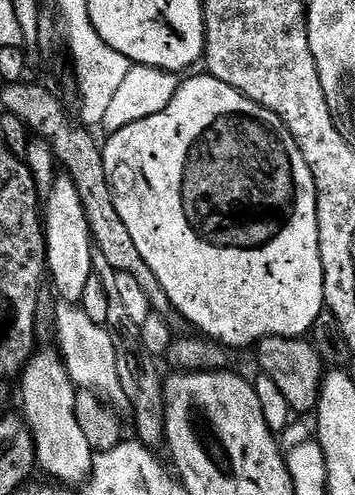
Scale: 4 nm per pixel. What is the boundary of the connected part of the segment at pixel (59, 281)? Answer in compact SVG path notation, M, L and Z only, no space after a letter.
M62 172L55 177L52 188L44 198L44 229L46 232L46 269L49 281L54 281L54 290L68 304L81 303L84 296L84 284L95 277L92 256L94 243L90 241L88 218L84 212L84 204L80 204L80 192L76 192L76 184L70 175Z

